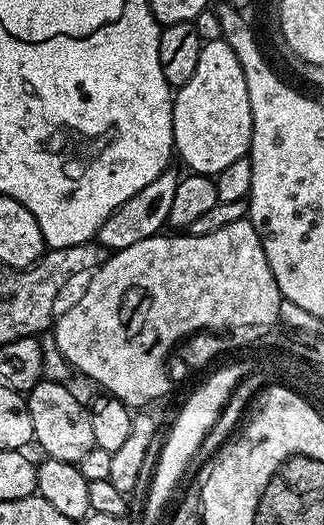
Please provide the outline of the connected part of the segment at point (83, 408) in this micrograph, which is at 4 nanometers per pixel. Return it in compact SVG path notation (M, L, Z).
M43 379L29 390L26 399L35 447L40 447L49 460L79 466L82 458L97 448L94 422L89 405L84 405L68 387L67 383Z

